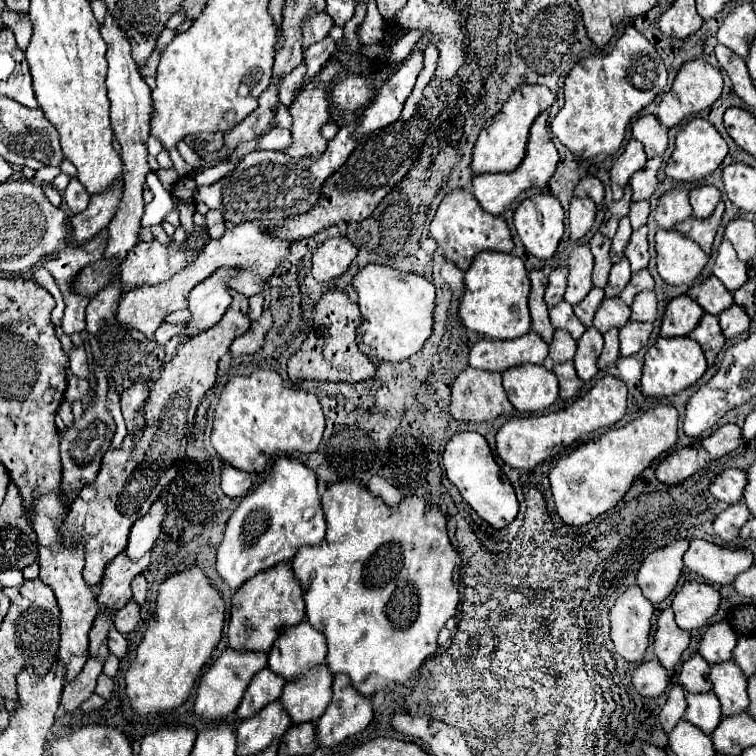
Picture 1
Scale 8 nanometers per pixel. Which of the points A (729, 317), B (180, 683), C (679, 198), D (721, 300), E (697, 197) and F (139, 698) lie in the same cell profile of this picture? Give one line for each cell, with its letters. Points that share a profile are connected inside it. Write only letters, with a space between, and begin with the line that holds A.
A
B F
C
D
E

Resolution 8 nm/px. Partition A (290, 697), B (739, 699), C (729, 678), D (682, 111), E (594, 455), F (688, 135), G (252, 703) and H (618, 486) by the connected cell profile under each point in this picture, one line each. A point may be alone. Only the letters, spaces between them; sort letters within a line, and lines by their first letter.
A
B C
D
E H
F
G

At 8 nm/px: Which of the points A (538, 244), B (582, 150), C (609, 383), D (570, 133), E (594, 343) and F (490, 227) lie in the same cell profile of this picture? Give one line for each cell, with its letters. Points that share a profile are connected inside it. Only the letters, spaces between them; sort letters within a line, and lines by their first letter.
A
B D
C
E
F

